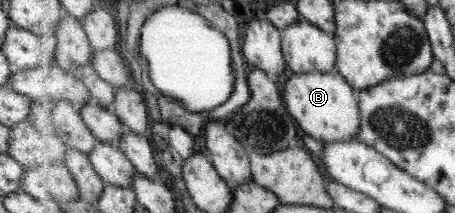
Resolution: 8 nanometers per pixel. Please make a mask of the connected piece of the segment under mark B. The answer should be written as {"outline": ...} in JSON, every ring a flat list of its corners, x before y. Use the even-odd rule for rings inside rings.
{"outline":[[339,71,290,72,284,86,284,103,304,133,326,143,349,141,358,138,361,112,358,90]]}

